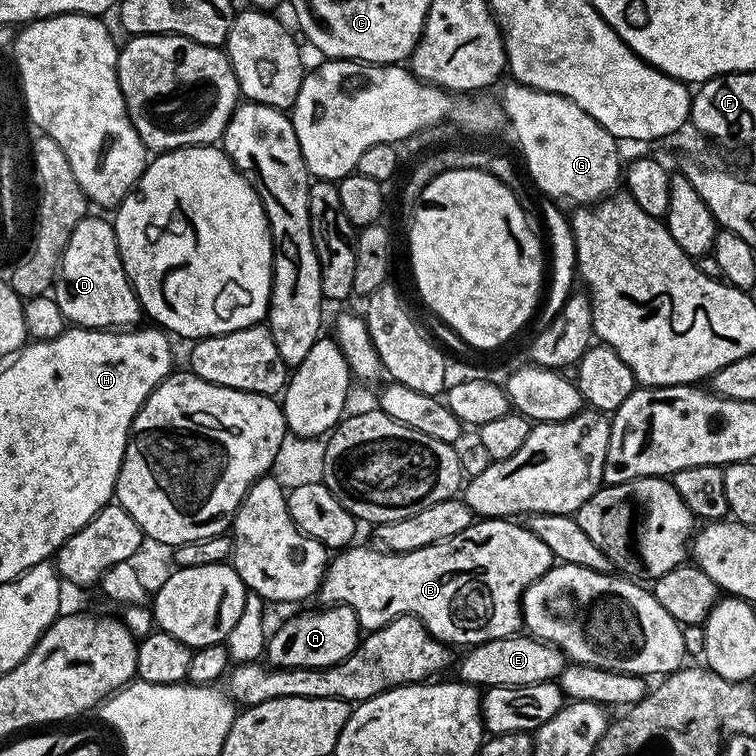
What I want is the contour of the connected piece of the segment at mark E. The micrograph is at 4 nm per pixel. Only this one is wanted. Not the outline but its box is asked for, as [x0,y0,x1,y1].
[459,634,566,690]

